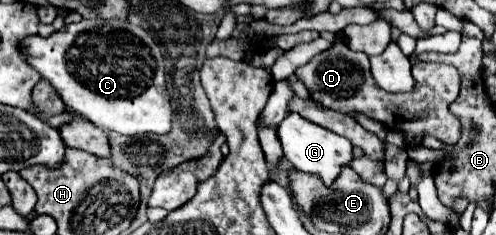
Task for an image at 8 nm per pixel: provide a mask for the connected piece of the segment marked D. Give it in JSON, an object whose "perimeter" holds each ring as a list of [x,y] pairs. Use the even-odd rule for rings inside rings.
{"perimeter":[[[335,41],[331,49],[317,53],[309,63],[297,67],[295,75],[305,83],[313,101],[345,115],[363,113],[379,123],[385,123],[389,131],[401,131],[407,137],[407,147],[419,147],[425,135],[433,135],[447,145],[455,145],[461,137],[461,123],[449,111],[449,105],[459,95],[459,73],[453,65],[415,61],[413,91],[387,93],[375,85],[367,55],[351,51],[345,41]]]}

